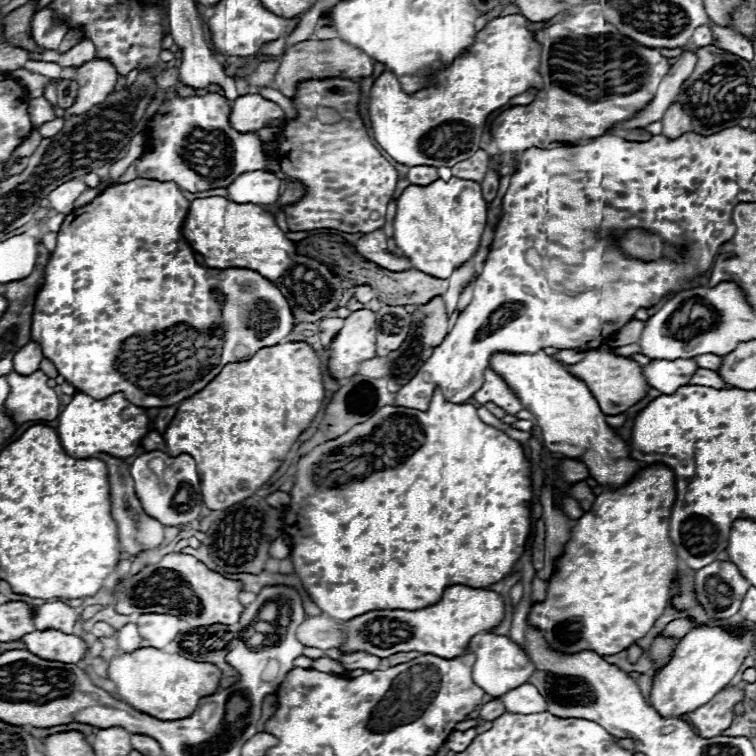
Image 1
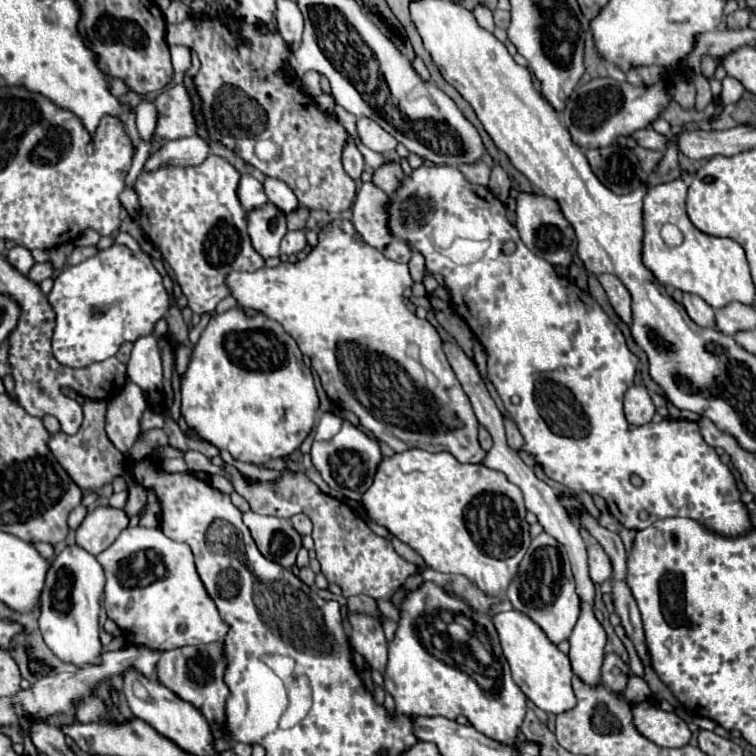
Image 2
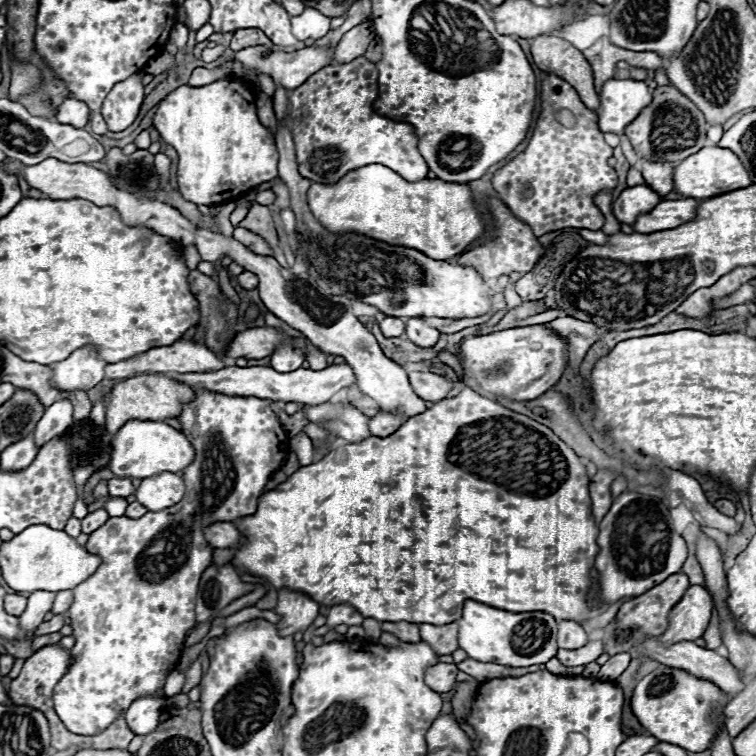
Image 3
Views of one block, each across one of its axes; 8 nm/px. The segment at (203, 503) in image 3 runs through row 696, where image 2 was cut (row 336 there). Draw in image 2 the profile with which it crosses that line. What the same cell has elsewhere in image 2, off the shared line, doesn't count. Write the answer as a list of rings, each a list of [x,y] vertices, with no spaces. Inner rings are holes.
[[[112,244],[106,250],[100,250],[96,256],[86,258],[76,266],[60,270],[54,278],[54,286],[48,294],[48,300],[56,312],[56,328],[52,336],[54,358],[68,368],[84,368],[94,362],[102,362],[114,356],[124,342],[134,342],[138,336],[152,334],[156,320],[160,320],[168,306],[168,292],[162,286],[162,276],[152,266],[152,260],[144,252],[132,252],[126,246]]]

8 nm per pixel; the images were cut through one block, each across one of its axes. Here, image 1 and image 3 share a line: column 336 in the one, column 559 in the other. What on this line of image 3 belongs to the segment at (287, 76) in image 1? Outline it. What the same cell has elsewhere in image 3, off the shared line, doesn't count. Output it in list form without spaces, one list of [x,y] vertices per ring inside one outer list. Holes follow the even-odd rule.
[[[540,36],[532,40],[532,56],[540,70],[556,74],[568,84],[572,84],[578,90],[582,102],[590,110],[598,110],[600,98],[594,88],[592,66],[580,50],[576,50],[570,42],[562,38]]]

